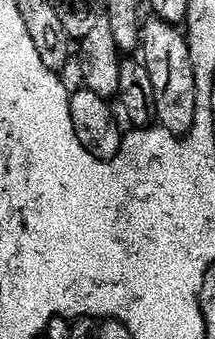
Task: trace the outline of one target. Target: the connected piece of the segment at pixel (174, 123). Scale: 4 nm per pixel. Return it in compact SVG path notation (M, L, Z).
M150 17L150 20L145 20L144 26L142 27L142 38L140 40L140 55L146 64L146 68L148 69L148 73L152 77L152 85L156 85L156 113L158 114L158 123L162 126L162 128L166 131L170 131L172 134L185 137L190 134L190 131L193 130L195 123L197 121L197 113L198 113L198 79L194 75L194 70L192 69L192 57L190 56L190 40L187 38L185 34L182 35L177 26L172 23L165 23L163 19L157 17Z

